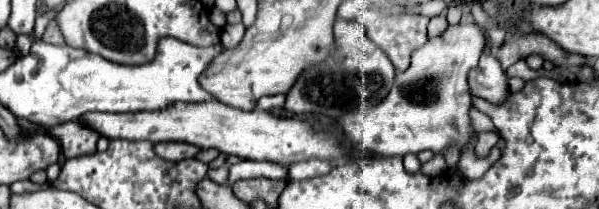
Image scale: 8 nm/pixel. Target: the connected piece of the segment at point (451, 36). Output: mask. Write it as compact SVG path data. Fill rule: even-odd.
M459 24L449 26L443 36L431 38L423 48L415 50L411 56L411 66L395 76L395 84L385 100L371 108L357 108L353 112L347 112L337 118L337 124L341 126L343 134L347 137L352 147L362 153L379 154L379 156L405 156L405 154L417 154L421 150L433 150L435 156L421 166L421 172L427 176L439 176L447 170L445 158L441 150L449 144L457 144L459 148L465 146L465 142L475 134L475 130L469 124L469 106L471 106L471 94L467 86L467 72L477 66L481 54L485 48L485 36L475 24Z

